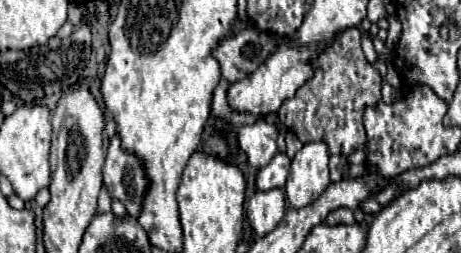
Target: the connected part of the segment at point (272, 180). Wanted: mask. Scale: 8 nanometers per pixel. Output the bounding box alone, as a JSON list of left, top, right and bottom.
[257,152,291,192]

